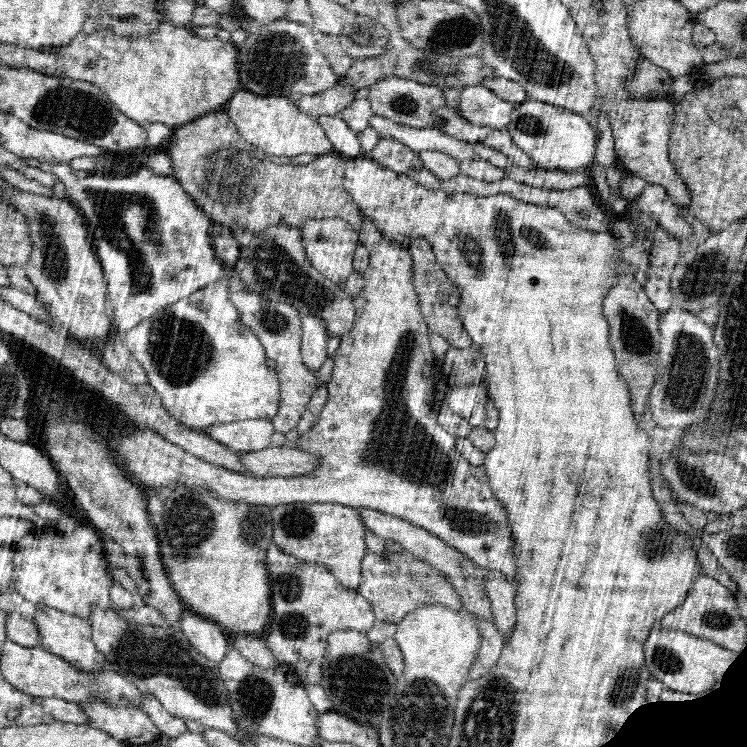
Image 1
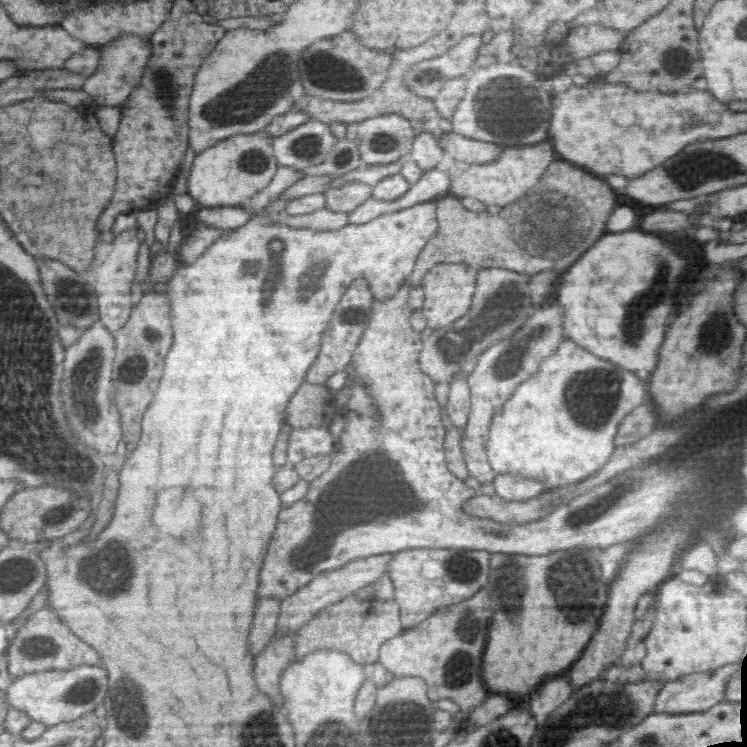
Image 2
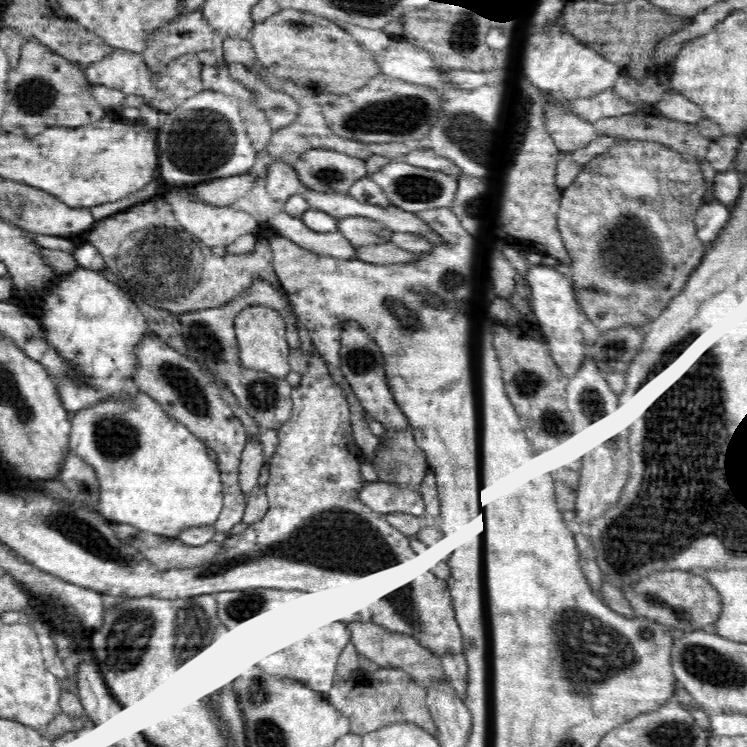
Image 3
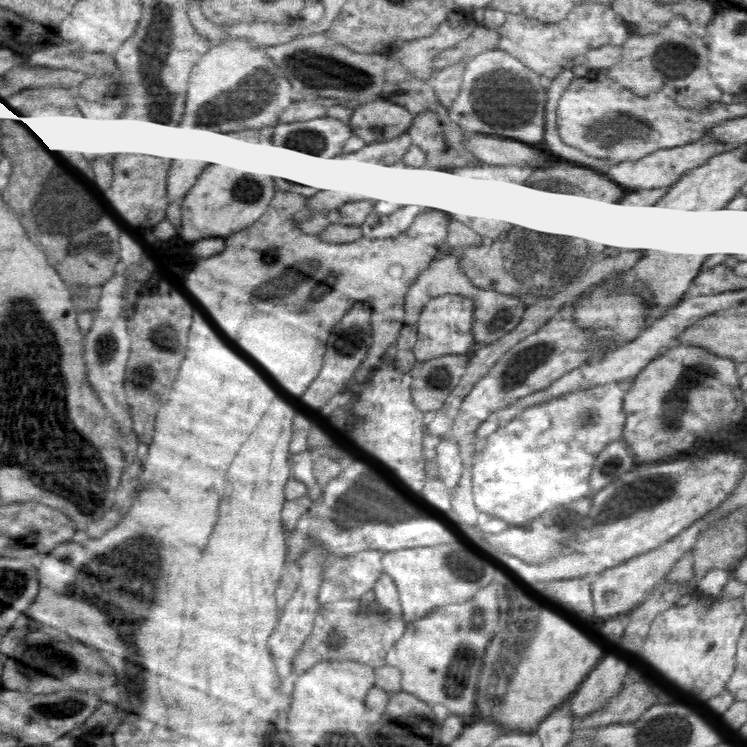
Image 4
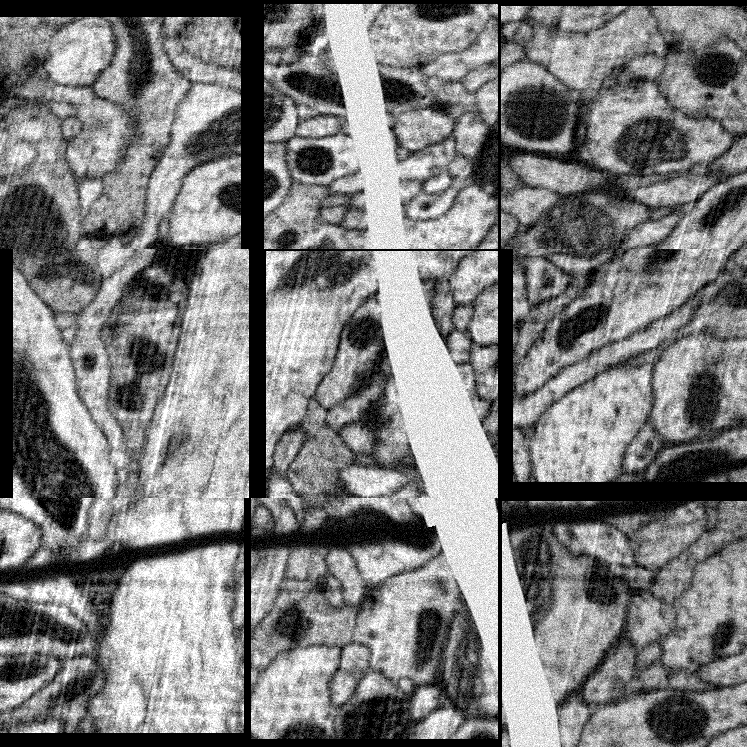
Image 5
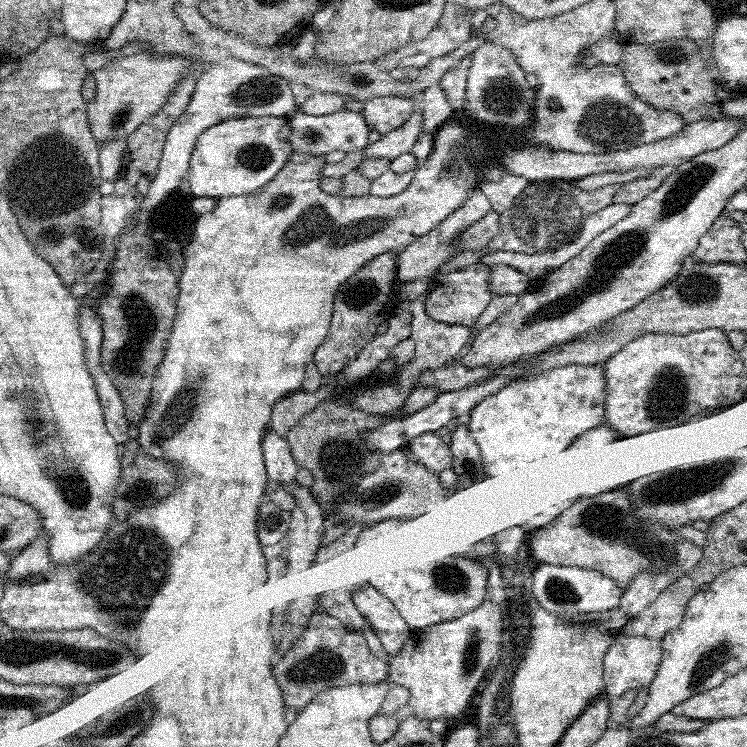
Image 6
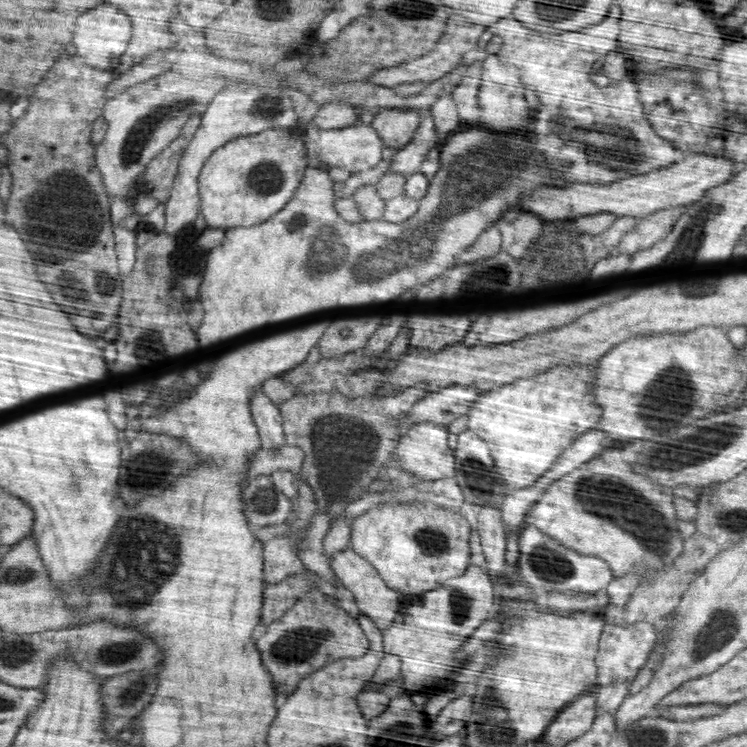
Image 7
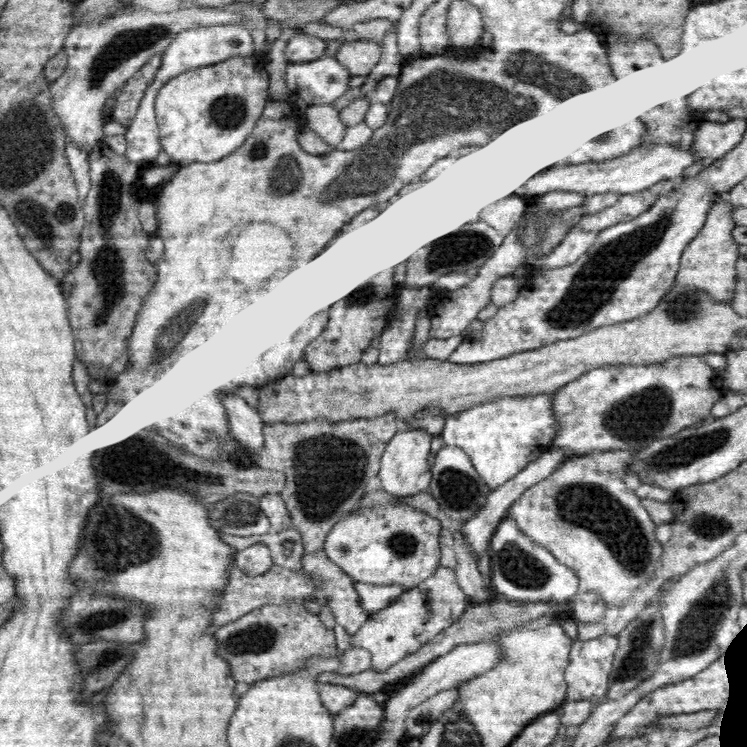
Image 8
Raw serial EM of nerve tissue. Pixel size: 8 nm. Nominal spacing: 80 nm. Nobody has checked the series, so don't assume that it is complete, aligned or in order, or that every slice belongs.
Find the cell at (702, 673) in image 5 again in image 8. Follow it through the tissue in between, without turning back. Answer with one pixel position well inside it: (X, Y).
(709, 691)

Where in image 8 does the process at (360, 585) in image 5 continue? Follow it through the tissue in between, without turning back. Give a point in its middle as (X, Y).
(340, 588)

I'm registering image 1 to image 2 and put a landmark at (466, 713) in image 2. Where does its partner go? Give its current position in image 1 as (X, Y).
(289, 668)

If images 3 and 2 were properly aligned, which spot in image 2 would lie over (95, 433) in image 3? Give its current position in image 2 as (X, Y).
(613, 391)

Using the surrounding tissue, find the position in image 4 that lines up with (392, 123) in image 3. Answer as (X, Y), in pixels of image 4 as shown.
(323, 77)

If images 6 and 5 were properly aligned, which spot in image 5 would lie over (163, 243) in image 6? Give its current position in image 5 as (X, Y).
(168, 281)

